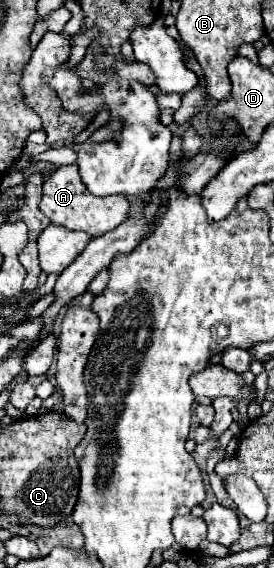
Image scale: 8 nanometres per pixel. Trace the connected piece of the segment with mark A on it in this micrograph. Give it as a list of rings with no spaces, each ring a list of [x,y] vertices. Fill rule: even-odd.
[[[63,165],[59,167],[45,183],[43,183],[43,199],[39,209],[51,219],[53,225],[61,225],[67,227],[71,231],[85,231],[91,237],[97,237],[101,233],[113,231],[117,225],[121,225],[121,221],[125,221],[129,217],[129,201],[123,195],[109,195],[109,197],[95,197],[91,195],[79,173],[77,173],[77,165]]]

